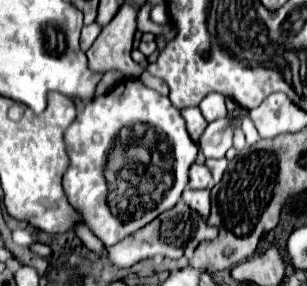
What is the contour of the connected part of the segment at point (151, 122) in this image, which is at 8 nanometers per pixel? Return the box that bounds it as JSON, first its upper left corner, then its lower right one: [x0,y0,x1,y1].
[63,78,199,246]

